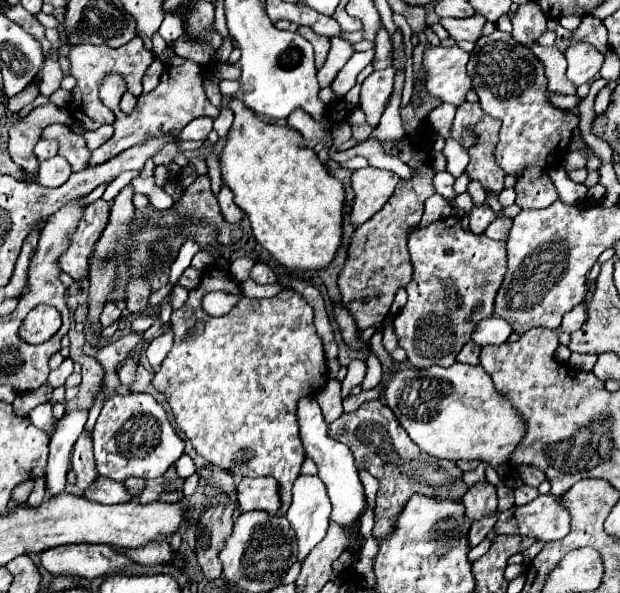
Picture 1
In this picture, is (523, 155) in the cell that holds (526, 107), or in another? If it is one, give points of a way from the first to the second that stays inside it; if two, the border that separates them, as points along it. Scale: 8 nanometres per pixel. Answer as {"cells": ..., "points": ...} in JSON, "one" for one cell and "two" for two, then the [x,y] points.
{"cells":"one","points":[[514,137]]}

